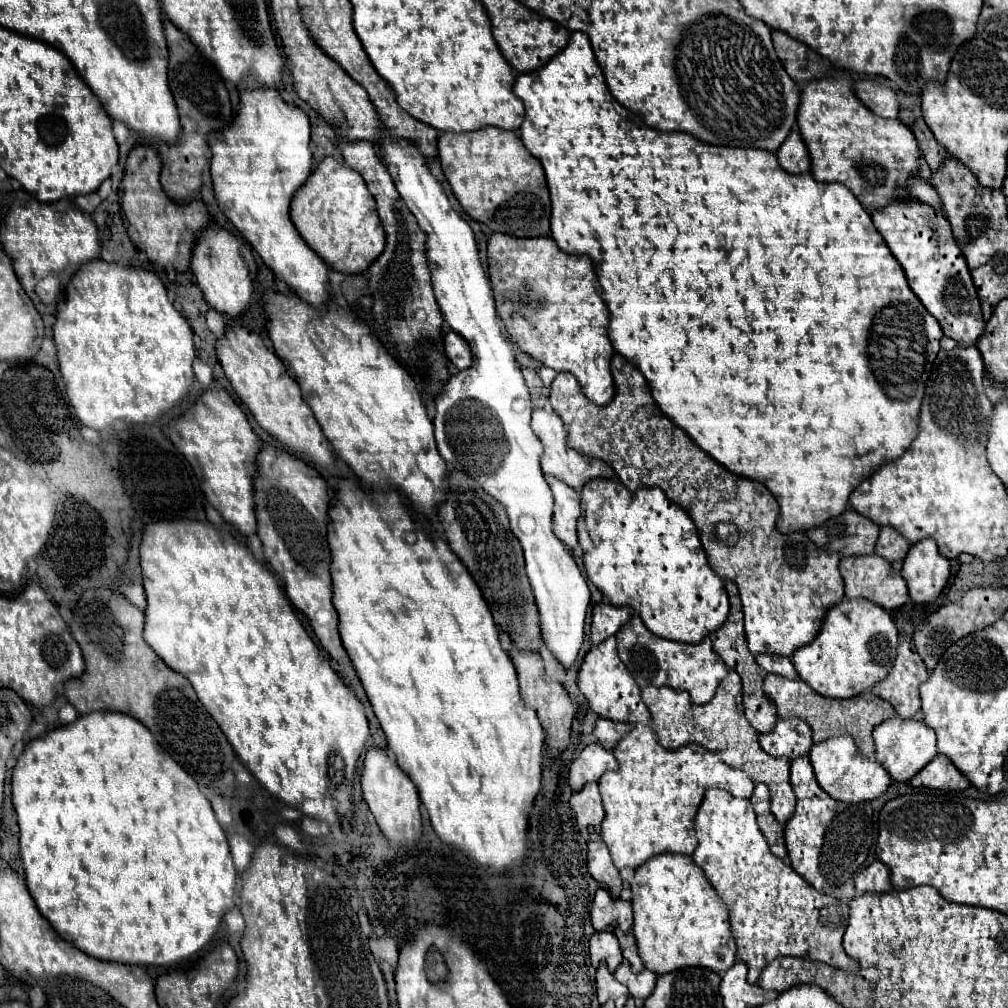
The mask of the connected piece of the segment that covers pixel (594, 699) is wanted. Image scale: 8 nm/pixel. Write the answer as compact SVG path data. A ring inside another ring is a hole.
M615 637L605 639L603 643L595 645L585 655L583 665L579 669L577 683L579 683L581 693L587 697L591 709L599 717L605 717L605 719L611 719L611 721L625 721L625 723L643 723L643 725L651 723L649 709L641 701L641 689L637 687L635 679L629 675L623 661L619 659Z

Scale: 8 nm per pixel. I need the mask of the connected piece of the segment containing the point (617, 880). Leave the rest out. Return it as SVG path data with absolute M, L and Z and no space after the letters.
M591 833L589 837L589 851L587 851L587 865L589 865L589 873L595 881L603 883L613 899L619 899L621 893L621 877L619 877L619 869L613 865L611 855L607 845L603 843L599 833Z

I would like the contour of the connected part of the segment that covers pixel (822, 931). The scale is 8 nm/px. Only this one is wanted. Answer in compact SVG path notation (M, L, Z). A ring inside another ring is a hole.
M707 789L695 817L695 835L699 839L699 845L693 853L693 859L697 861L699 867L703 867L705 875L709 877L719 897L723 897L723 901L727 903L731 931L737 943L737 961L745 961L749 967L747 981L757 983L759 973L765 969L765 965L779 955L815 959L845 971L859 969L859 961L851 959L841 945L847 927L847 913L849 913L847 903L831 895L819 893L803 877L799 877L791 865L785 865L779 857L771 853L761 829L757 827L755 811L749 799L733 797L725 789Z

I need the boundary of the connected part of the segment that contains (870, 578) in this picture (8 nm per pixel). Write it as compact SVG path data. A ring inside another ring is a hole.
M871 553L871 555L853 555L853 557L843 557L839 563L843 581L845 581L845 597L855 599L855 597L865 597L869 601L875 601L877 605L883 605L887 611L899 609L907 599L907 583L901 577L901 573L895 573L891 563L885 561L881 555Z

